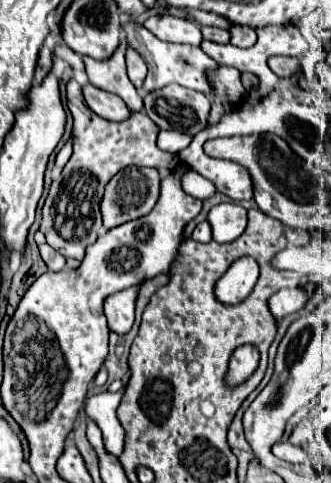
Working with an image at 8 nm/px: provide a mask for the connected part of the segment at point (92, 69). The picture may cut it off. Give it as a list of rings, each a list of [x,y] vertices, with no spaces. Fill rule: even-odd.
[[[125,42],[117,48],[117,52],[109,60],[93,60],[93,58],[83,58],[85,70],[89,76],[89,82],[101,90],[107,90],[111,94],[117,94],[131,112],[141,112],[143,110],[143,100],[137,92],[137,88],[131,84],[127,78],[125,70]]]

